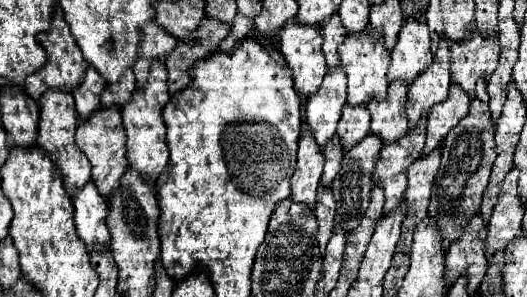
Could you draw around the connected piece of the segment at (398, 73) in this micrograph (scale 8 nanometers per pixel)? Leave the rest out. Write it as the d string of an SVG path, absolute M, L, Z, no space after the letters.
M417 17L405 21L397 45L391 51L391 67L387 73L387 81L405 81L407 85L423 73L433 61L431 55L431 39L425 17Z

